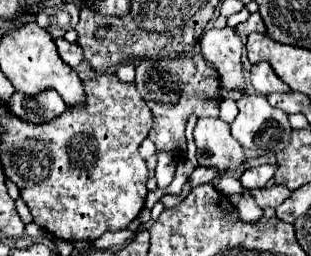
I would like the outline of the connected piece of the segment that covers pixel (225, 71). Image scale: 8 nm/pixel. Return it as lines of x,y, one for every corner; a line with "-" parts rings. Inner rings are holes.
209,28
201,40
203,56
209,64
215,66
219,72
221,84
227,90
243,88
243,70
241,70
241,54
243,54
243,42
237,36
233,28

